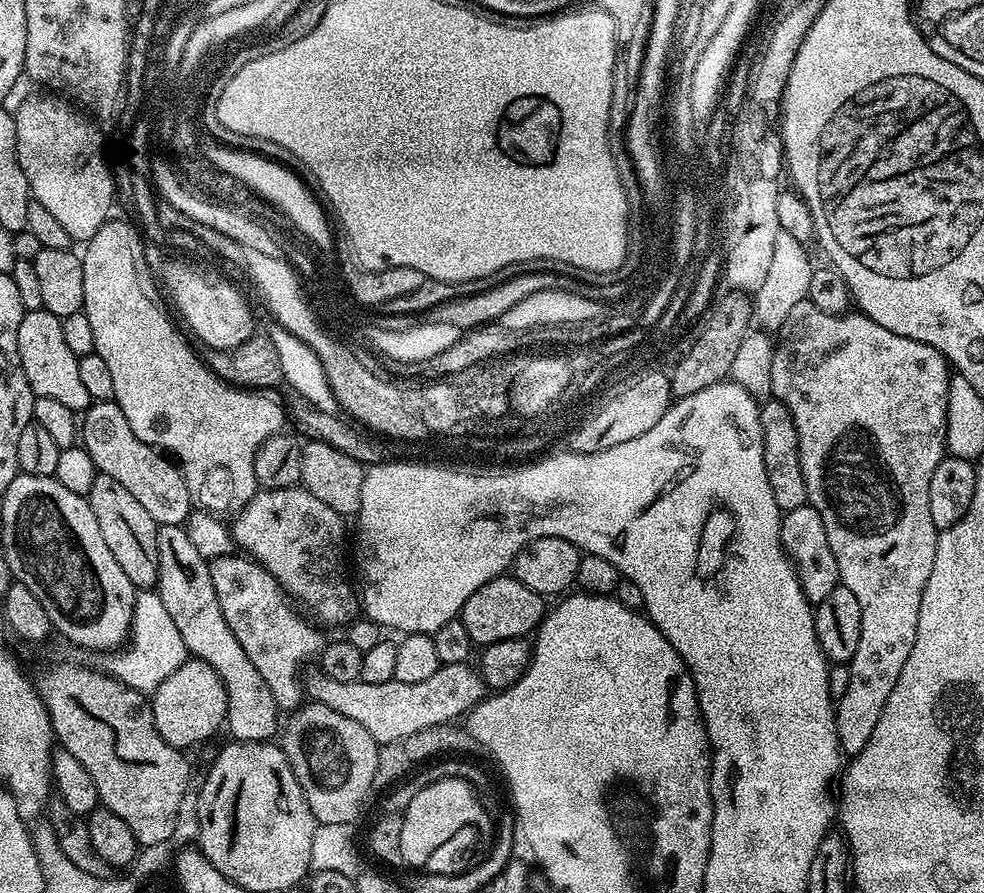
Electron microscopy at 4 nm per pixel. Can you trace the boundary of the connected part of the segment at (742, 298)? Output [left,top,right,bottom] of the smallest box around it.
[670,294,753,398]

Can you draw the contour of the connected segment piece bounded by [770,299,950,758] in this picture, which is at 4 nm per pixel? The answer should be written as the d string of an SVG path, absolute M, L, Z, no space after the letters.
M812 300L798 302L790 314L786 314L784 324L780 327L778 339L773 350L773 365L770 366L772 379L771 395L783 400L794 418L794 426L798 430L798 454L802 462L802 476L806 478L808 503L818 514L822 514L826 526L826 538L830 538L830 550L834 550L834 562L838 562L840 584L849 588L858 598L858 606L862 606L862 634L858 638L858 650L854 650L854 658L848 664L850 670L850 687L843 698L835 701L836 729L840 739L840 751L851 758L870 742L870 734L874 734L874 726L878 726L878 718L882 718L882 710L886 706L886 698L890 698L890 690L894 690L894 682L898 682L898 674L902 674L902 666L906 666L906 658L910 658L910 650L914 650L914 638L918 634L918 610L922 606L922 594L926 590L926 582L930 578L930 570L934 570L934 554L938 530L930 518L930 474L934 466L946 455L946 418L948 417L948 382L950 365L944 356L934 350L934 346L911 340L905 336L886 330L886 326L878 326L869 316L863 314L845 314L835 316L826 314L814 306Z

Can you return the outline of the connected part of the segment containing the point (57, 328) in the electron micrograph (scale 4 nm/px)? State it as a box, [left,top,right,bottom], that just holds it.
[18,308,93,414]

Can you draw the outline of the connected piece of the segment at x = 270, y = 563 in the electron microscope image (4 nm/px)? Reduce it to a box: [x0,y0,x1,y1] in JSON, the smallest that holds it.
[230,486,358,626]

